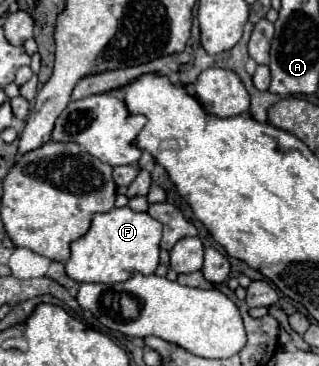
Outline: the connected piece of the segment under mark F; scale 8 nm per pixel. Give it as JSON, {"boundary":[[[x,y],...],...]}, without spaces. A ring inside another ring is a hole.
{"boundary":[[[128,206],[114,208],[106,214],[94,214],[90,230],[70,244],[66,274],[76,282],[124,282],[132,272],[154,274],[158,268],[162,224],[146,212],[132,212]]]}

